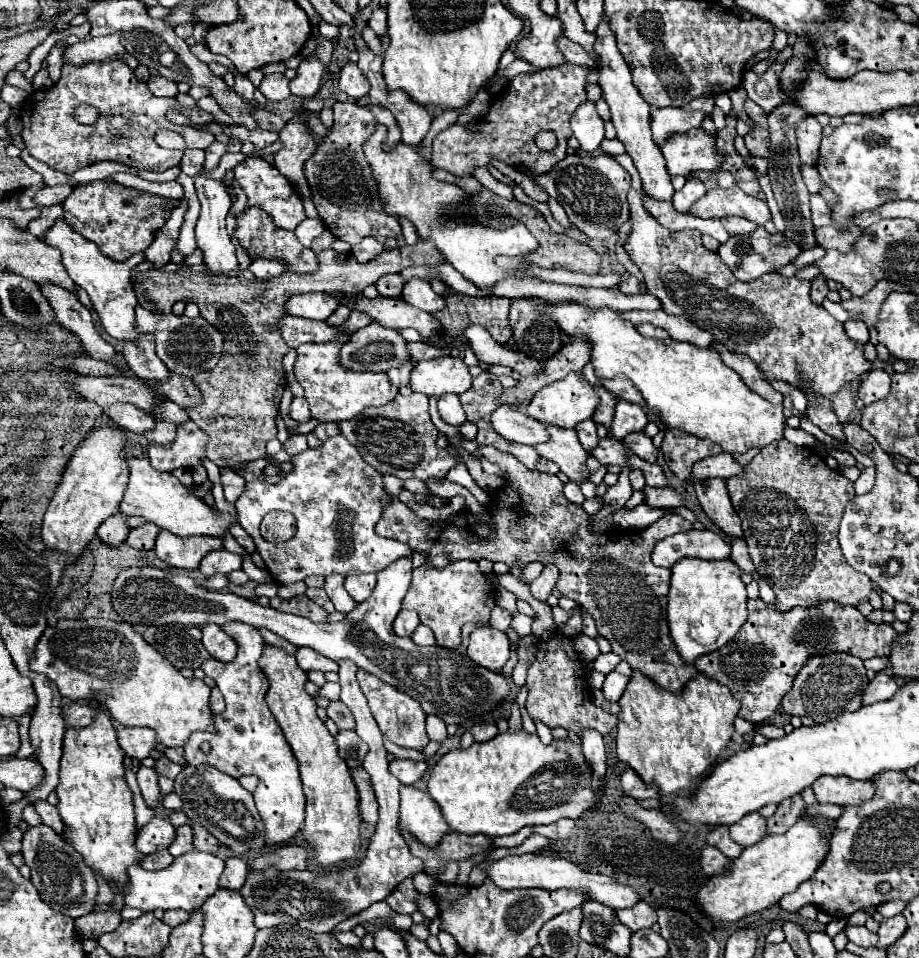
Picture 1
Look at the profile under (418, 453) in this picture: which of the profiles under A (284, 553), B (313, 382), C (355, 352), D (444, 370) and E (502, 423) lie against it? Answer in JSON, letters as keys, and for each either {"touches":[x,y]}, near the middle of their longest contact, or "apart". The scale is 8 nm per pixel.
{"A":{"touches":[360,453]},"B":{"touches":[369,406]},"C":"apart","D":{"touches":[422,393]},"E":"apart"}

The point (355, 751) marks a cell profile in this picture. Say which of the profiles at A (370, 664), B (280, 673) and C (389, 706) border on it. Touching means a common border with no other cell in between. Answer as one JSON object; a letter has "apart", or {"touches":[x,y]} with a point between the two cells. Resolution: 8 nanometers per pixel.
{"A":"apart","B":{"touches":[339,754]},"C":"apart"}

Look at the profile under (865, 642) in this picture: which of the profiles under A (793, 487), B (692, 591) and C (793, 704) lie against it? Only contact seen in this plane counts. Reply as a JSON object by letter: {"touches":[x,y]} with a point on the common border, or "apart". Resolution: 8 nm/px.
{"A":{"touches":[814,604]},"B":{"touches":[732,638]},"C":{"touches":[808,660]}}

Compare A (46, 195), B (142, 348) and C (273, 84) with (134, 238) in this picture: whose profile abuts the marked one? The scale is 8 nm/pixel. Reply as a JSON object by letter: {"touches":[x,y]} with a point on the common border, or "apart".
{"A":{"touches":[68,196]},"B":"apart","C":"apart"}

